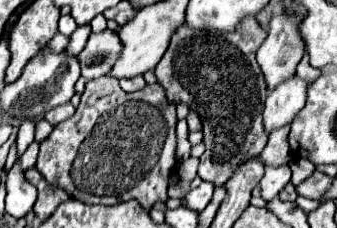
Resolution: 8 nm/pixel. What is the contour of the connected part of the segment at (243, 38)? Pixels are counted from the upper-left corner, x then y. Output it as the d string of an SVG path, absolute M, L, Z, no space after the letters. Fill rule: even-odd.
M245 17L233 31L197 31L185 23L177 27L171 43L153 69L157 83L165 89L165 97L171 103L187 101L203 123L205 153L201 155L199 177L213 183L213 187L225 185L233 169L255 157L267 145L267 131L263 127L261 109L267 97L267 83L255 61L255 51L267 33L261 29L255 17Z

